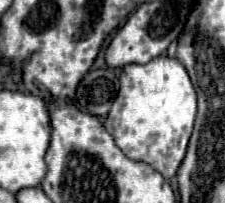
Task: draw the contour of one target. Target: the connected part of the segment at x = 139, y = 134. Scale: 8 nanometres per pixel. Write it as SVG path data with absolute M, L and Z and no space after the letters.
M157 56L147 64L123 66L119 84L119 94L105 120L107 132L127 158L153 166L165 180L175 178L197 114L197 94L187 70L175 58Z

